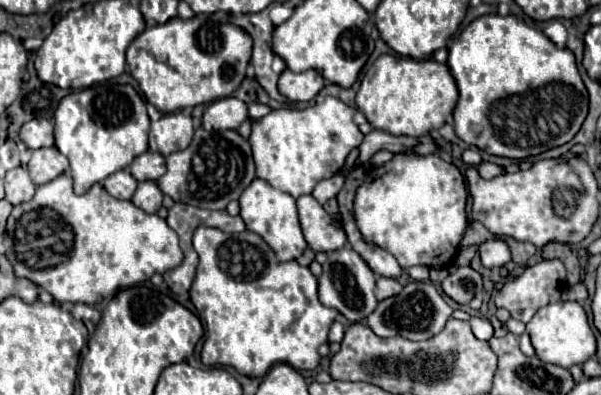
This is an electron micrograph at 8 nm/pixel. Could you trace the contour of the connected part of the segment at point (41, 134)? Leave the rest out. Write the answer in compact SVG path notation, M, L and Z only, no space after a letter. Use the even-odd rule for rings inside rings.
M45 117L31 119L21 127L19 137L29 149L51 147L53 145L53 121L45 119Z

